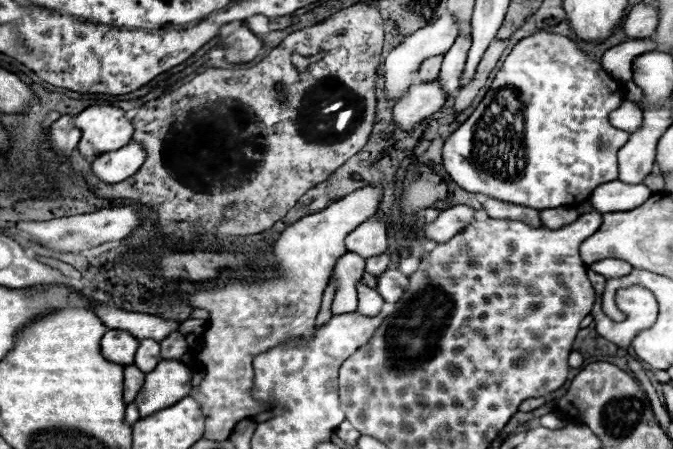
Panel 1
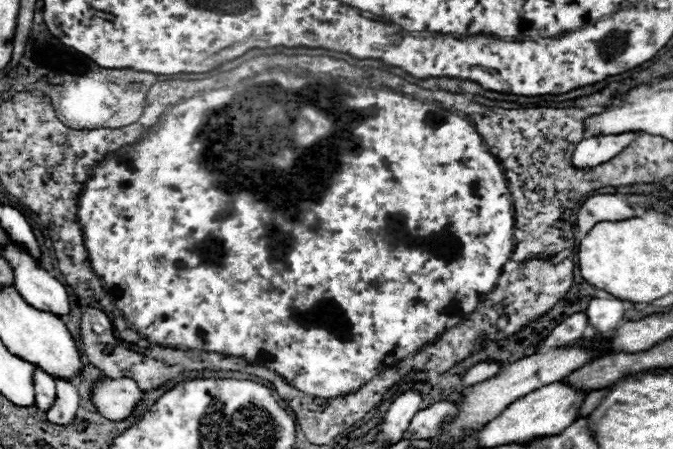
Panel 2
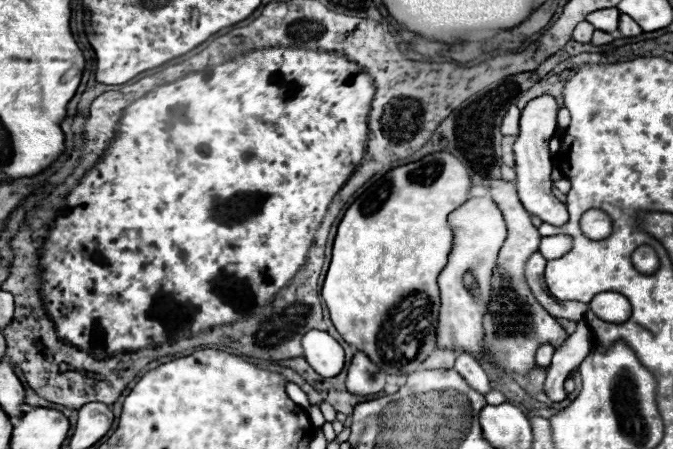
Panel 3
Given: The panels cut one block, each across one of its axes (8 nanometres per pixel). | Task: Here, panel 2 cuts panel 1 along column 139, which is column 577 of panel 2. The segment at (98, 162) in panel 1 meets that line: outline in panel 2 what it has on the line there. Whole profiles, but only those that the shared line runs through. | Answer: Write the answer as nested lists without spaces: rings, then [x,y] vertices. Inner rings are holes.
[[[624,132],[624,134],[608,134],[608,136],[588,136],[582,142],[576,144],[572,154],[572,166],[578,170],[598,166],[600,162],[608,162],[614,158],[628,142],[632,142],[638,134],[636,132]]]

